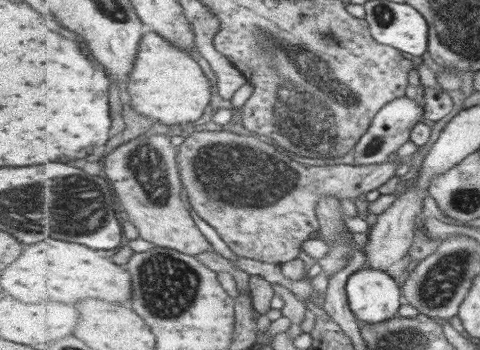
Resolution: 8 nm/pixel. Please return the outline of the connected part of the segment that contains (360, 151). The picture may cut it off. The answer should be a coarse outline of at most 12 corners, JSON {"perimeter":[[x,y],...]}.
{"perimeter":[[401,96],[358,141],[353,164],[380,164],[398,152],[425,116]]}

